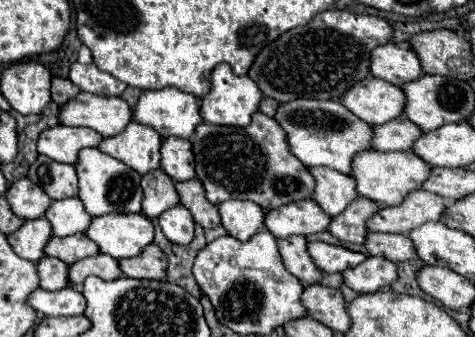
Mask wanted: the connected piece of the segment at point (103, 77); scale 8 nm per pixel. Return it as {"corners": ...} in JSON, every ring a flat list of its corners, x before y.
{"corners":[[74,62,70,66,68,78,84,92,92,92,98,96,120,96,126,90,126,84,110,76,108,72,98,70,94,64]]}

